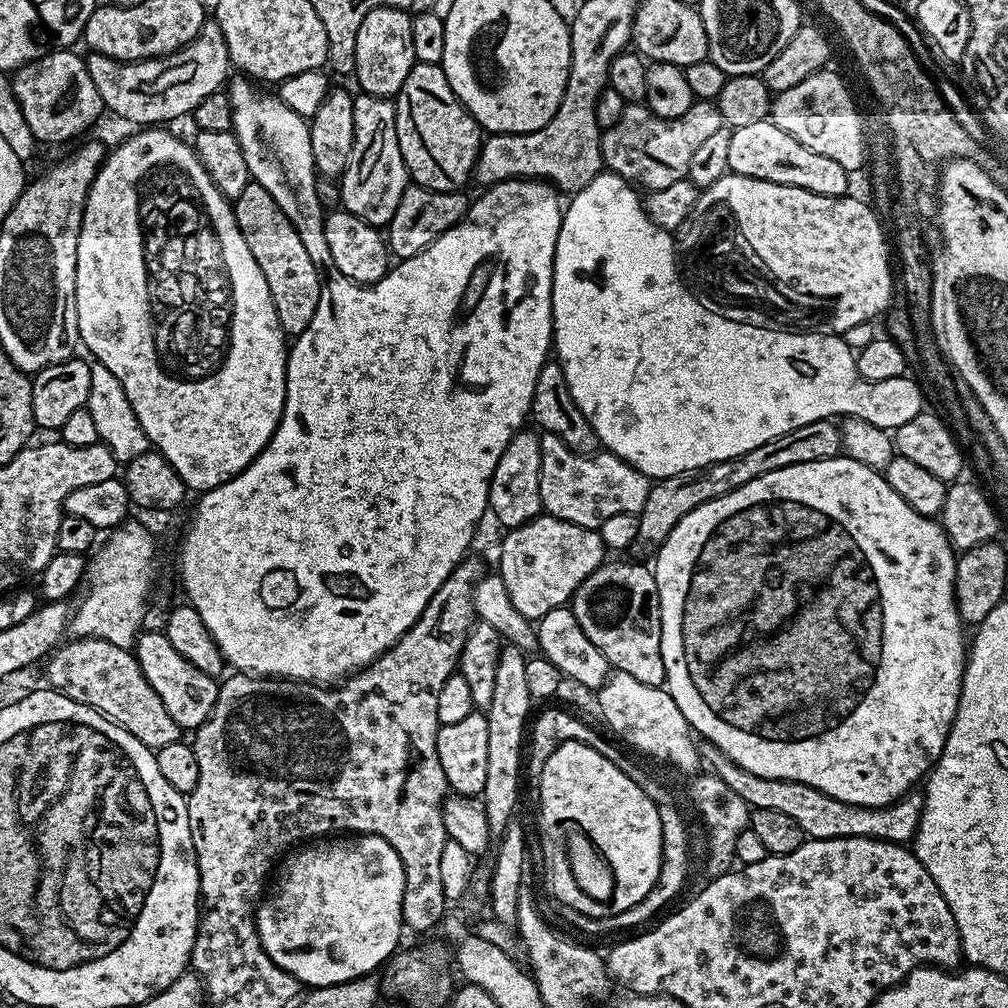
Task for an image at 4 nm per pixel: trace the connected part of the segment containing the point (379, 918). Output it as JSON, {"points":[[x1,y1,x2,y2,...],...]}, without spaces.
{"points":[[340,834,335,838,320,838,315,842,305,843,301,848,304,848,301,852,293,851,283,861,283,864,285,863,284,873,276,880,276,893,273,896,265,895,259,901,256,932,260,935,264,952,270,954,270,958,277,966,289,972,294,979,300,981,301,985,307,986,309,989,345,984,351,980,358,980,361,976,375,973,375,968,378,966,380,968,397,951,398,946,396,946,396,943,400,940,400,932,403,933,405,931,404,915,402,914,404,867,394,850,394,846,390,846,390,842,386,842,380,836]]}

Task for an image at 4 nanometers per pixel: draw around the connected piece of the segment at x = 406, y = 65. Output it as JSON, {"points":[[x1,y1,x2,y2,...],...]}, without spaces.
{"points":[[379,8,370,10,358,26,356,47,356,71,354,80,360,83,359,91,365,96,394,98,402,90,402,82,418,61,414,54,414,42,410,42,412,16,403,8]]}

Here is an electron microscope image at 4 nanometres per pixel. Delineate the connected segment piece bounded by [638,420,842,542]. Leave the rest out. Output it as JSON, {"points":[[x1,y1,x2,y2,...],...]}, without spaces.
{"points":[[832,420,810,422,806,426,798,426,798,430,790,430,778,438,770,438,770,442,762,442,762,446,754,446,741,456,726,458,722,462,707,464,705,468,686,470,682,474,659,477,653,483,650,494,646,498,646,506,640,511,641,541,656,540,662,542,694,510,699,504,710,502,714,498,722,498,738,486,746,486,746,482,754,482,754,478,762,478,762,474,770,474,770,470,782,470,786,466,798,466,802,462,818,462,841,455,842,441,837,425]]}

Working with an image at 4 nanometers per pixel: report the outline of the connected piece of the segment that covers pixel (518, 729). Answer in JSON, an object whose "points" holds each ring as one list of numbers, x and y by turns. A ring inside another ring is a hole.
{"points":[[515,646,501,647,498,666,494,670,494,694,486,706,490,742,486,753,486,786,482,793,482,803,488,819,488,831,492,834,503,832,514,816,512,811,515,810,516,799,520,796,522,749,526,744,526,725,530,720,528,711,532,707,534,701,526,687,525,653]]}

